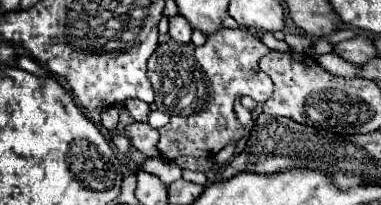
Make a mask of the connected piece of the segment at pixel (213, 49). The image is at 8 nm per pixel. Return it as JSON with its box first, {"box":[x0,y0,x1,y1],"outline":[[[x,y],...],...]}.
{"box":[148,29,272,161],"outline":[[[220,29],[214,35],[210,35],[202,47],[196,47],[194,43],[178,43],[170,37],[166,37],[156,47],[152,57],[148,59],[148,77],[156,91],[156,101],[164,103],[166,113],[172,115],[172,123],[160,131],[162,137],[158,141],[158,151],[164,159],[174,161],[180,155],[212,157],[232,139],[238,141],[242,137],[244,127],[236,119],[234,99],[242,95],[258,95],[258,97],[272,95],[272,81],[258,67],[258,59],[266,51],[270,49],[262,43],[262,39],[258,39],[254,33],[246,29]]]}

